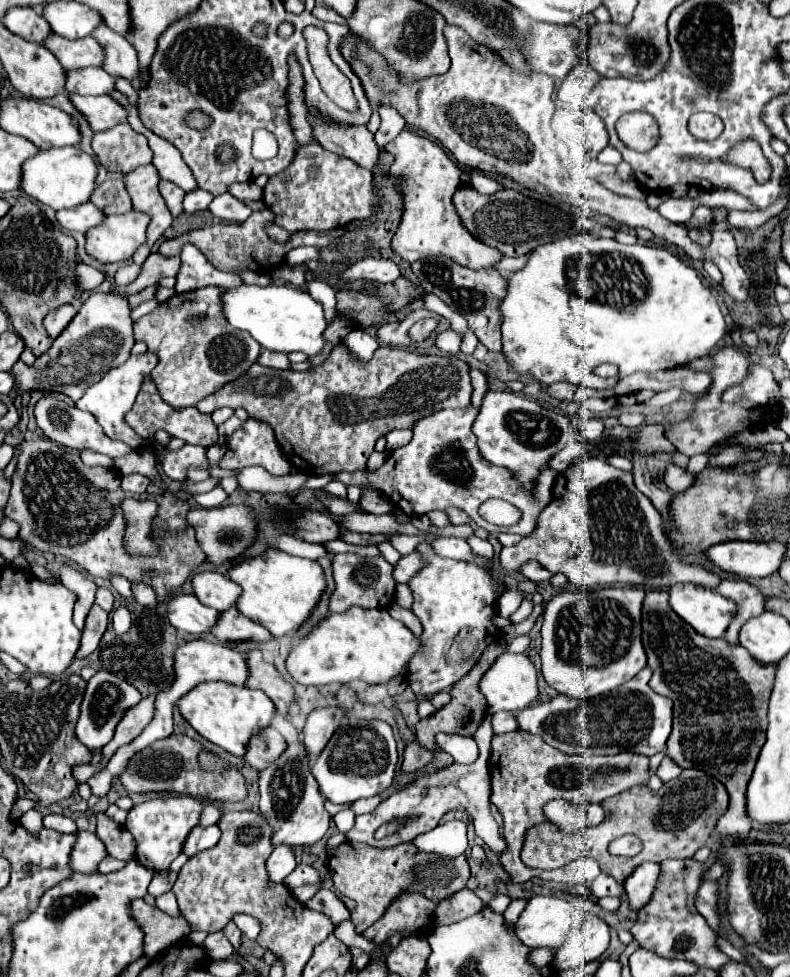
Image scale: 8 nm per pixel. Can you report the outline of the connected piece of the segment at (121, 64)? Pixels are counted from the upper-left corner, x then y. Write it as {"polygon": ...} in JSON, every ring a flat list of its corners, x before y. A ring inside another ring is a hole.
{"polygon":[[99,23,99,27,91,33,91,37,97,43,103,43,103,51,107,51,107,59,103,59,103,69,109,75,125,79,137,75,139,71,137,53,123,35,115,35,115,31,109,31,105,23]]}

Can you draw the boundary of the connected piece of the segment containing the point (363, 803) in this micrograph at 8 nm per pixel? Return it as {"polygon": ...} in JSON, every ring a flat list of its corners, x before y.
{"polygon":[[375,795,375,797,371,797,371,799,359,799,359,801,355,801,351,809,353,809,357,815,359,815,359,813,371,813,379,803,381,803,381,797]]}

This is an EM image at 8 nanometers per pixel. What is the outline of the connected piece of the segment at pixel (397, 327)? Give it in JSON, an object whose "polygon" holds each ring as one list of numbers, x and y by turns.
{"polygon":[[419,309,419,311,409,313,409,315,407,315,403,321,399,321,399,323,385,323,383,327,379,327,377,339,379,339,381,343,393,345,393,347,411,347,411,345,415,345,415,347,433,347,435,331,433,331,433,335,431,335,429,339,425,339,423,343,415,343,415,341,409,337,409,329,411,329,419,319,425,319,425,317,437,319,437,323,439,323,437,331,443,331,443,329,449,327,449,323,447,323,443,317,437,317,435,313,431,313,431,311,427,311,427,309]]}

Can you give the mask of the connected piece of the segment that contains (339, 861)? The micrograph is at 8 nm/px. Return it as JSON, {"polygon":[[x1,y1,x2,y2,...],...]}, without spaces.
{"polygon":[[345,841,337,847,327,847,327,867,331,871,335,889,355,901,351,919,357,933,363,933,371,923,375,923,387,911,389,903,407,891,419,891,423,895,429,891,429,899,439,903,461,891,469,879,469,865,465,855,455,859,447,859,443,855,423,855,423,851,415,851,411,841,391,849,375,849,365,843]]}

